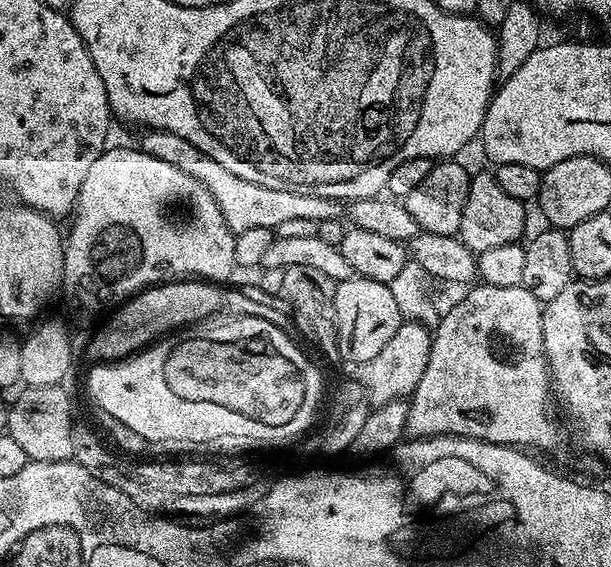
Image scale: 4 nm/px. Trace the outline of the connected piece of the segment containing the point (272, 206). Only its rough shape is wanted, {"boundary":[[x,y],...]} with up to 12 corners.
{"boundary":[[144,130],[140,151],[186,170],[235,234],[341,215],[339,200],[230,174],[178,134]]}

